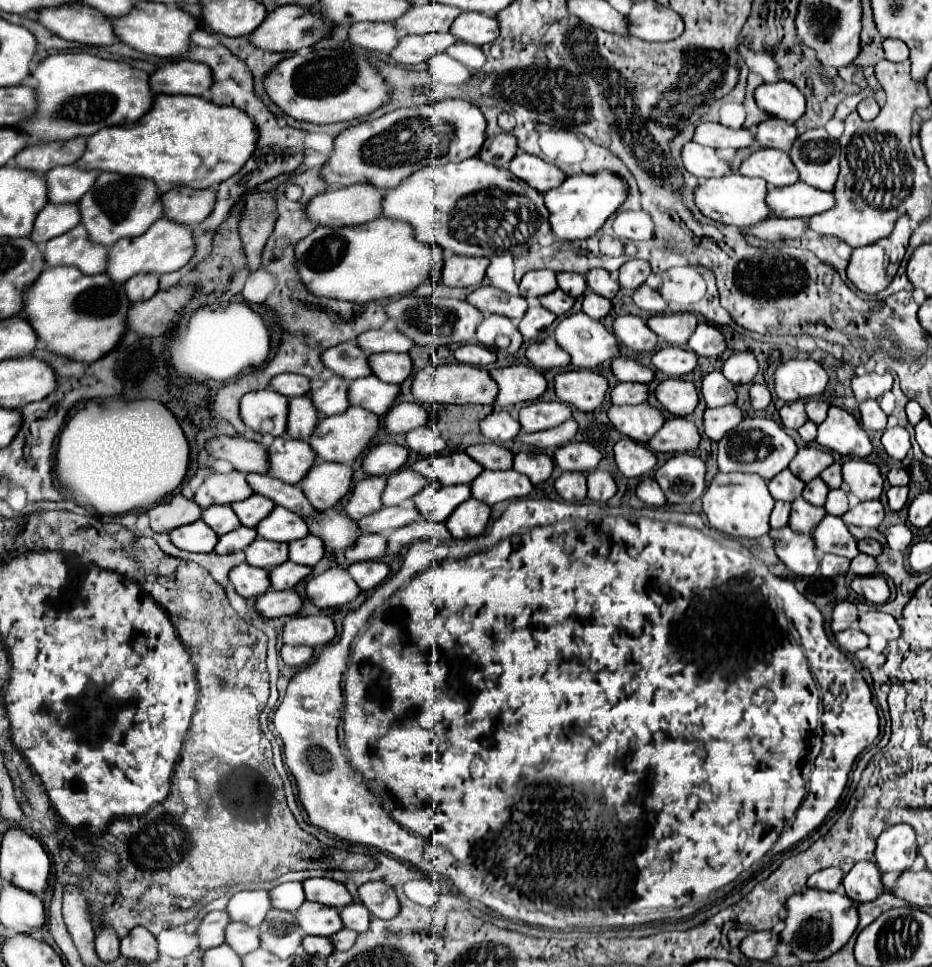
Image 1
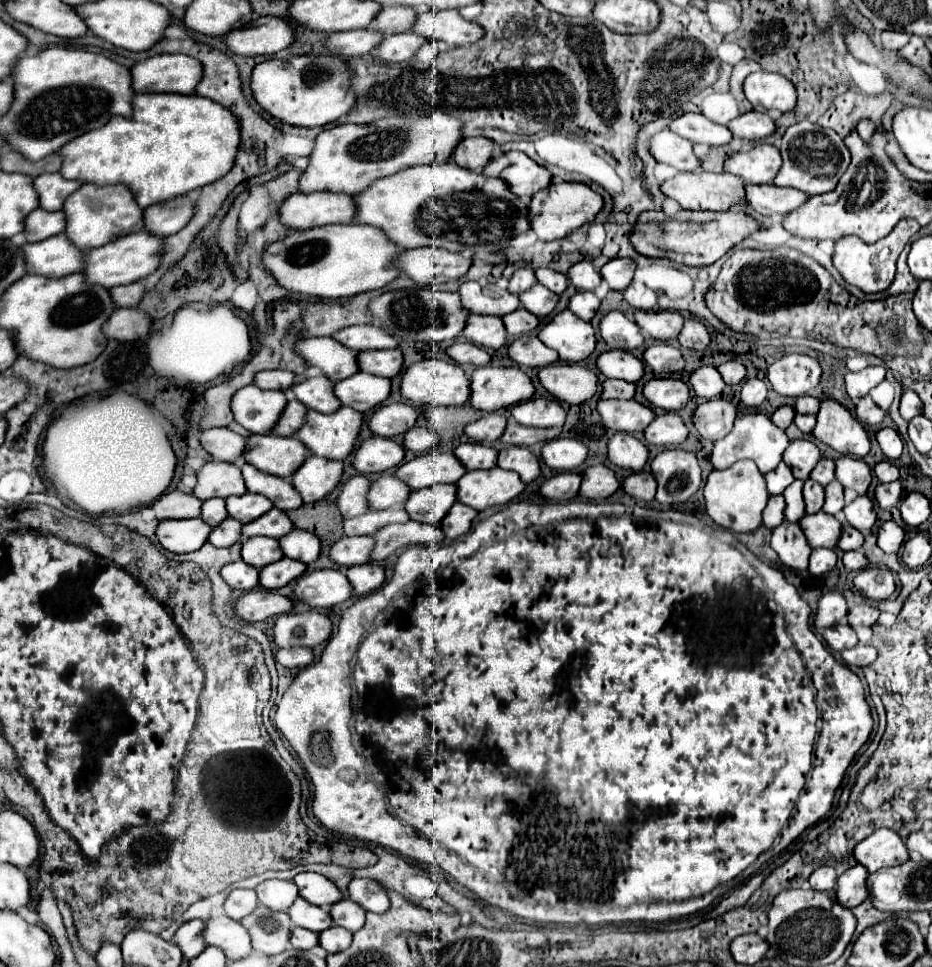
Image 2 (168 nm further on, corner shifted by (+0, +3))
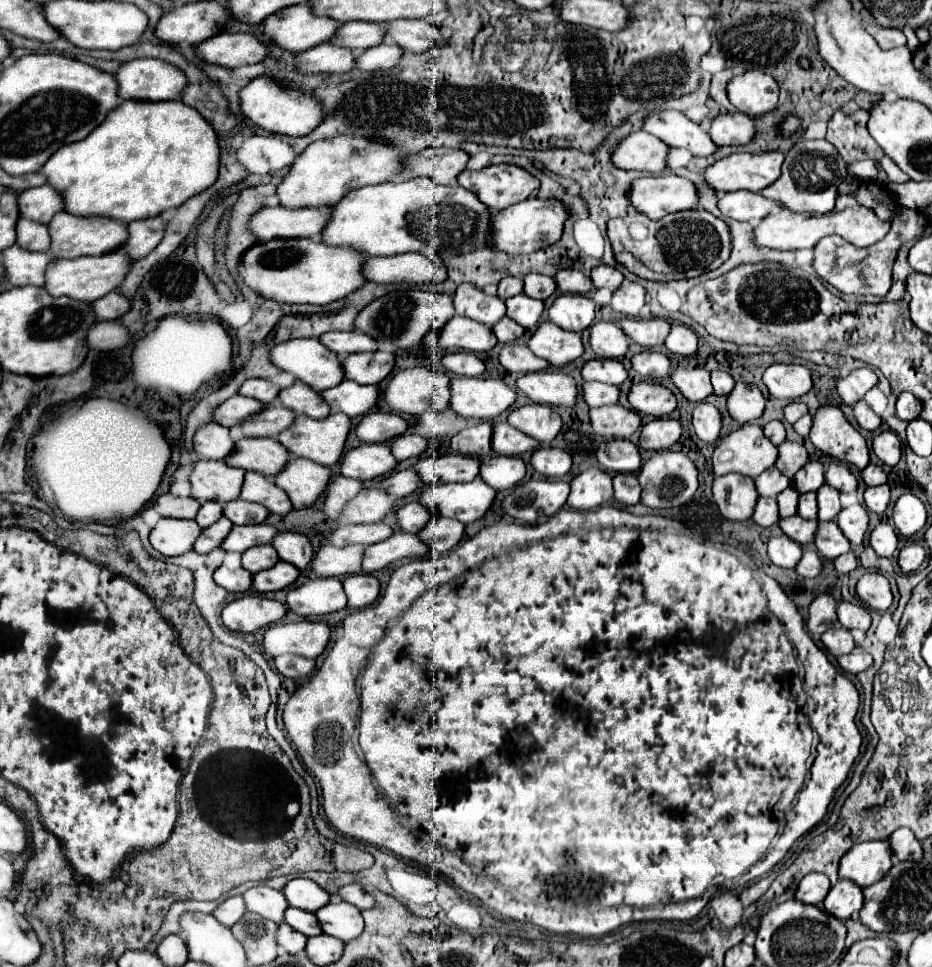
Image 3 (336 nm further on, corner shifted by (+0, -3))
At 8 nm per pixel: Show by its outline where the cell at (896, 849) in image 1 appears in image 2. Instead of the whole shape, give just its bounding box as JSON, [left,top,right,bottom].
[853,829,909,873]

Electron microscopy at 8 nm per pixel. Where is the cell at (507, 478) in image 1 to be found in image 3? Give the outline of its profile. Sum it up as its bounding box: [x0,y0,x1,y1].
[421,477,497,523]

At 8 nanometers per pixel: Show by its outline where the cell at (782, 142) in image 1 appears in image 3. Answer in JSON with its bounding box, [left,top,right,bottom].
[709,113,755,147]

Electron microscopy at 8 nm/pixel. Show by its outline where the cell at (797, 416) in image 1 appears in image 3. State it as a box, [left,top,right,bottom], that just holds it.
[763,419,785,445]

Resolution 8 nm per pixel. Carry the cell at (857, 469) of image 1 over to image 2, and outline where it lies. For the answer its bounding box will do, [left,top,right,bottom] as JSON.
[835,457,871,495]

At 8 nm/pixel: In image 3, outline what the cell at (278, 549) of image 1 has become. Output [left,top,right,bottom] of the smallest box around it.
[243,545,279,573]

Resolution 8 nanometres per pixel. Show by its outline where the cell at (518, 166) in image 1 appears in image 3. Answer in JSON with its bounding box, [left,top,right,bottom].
[459,163,539,211]

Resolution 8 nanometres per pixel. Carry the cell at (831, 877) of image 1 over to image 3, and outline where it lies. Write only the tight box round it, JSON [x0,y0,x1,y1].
[795,873,831,907]

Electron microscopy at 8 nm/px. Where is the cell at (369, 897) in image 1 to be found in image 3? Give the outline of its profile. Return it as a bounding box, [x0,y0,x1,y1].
[339,883,375,911]

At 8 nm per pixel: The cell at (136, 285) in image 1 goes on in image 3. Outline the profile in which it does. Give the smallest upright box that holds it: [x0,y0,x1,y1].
[91,291,131,321]

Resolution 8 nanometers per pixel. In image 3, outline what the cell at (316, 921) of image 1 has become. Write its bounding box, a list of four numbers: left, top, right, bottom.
[285,907,321,937]

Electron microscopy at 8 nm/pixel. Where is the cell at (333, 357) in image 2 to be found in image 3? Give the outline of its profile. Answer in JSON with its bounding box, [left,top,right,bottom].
[271,339,345,391]

